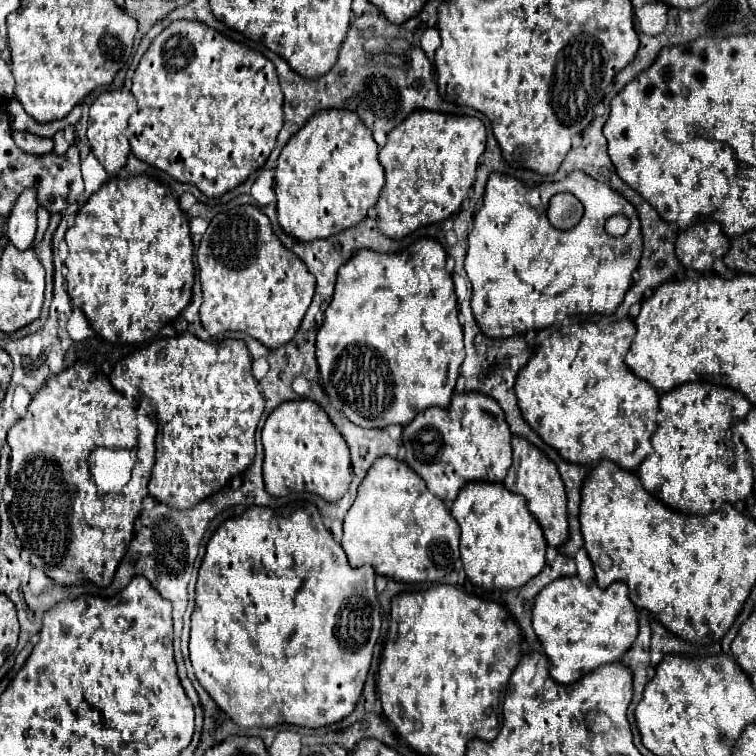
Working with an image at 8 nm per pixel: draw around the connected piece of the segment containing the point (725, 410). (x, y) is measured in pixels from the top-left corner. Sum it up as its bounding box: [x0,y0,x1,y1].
[639,381,755,515]

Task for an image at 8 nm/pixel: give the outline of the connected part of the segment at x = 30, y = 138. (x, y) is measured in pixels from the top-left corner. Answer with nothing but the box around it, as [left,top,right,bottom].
[13,131,53,155]

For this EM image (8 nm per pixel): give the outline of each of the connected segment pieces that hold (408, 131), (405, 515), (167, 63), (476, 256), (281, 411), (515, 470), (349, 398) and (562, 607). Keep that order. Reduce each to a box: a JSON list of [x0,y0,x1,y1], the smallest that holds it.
[[377,109,485,239],[341,455,461,583],[129,19,283,197],[465,171,643,339],[261,399,351,501],[503,437,569,547],[317,239,465,429],[533,577,639,685]]

